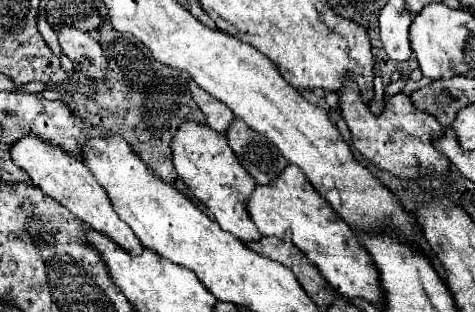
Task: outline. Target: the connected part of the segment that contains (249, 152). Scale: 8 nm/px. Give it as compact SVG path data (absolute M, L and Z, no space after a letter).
M241 119L231 123L227 141L239 163L259 185L269 185L287 167L287 159L279 153L279 149L267 137L249 129Z

